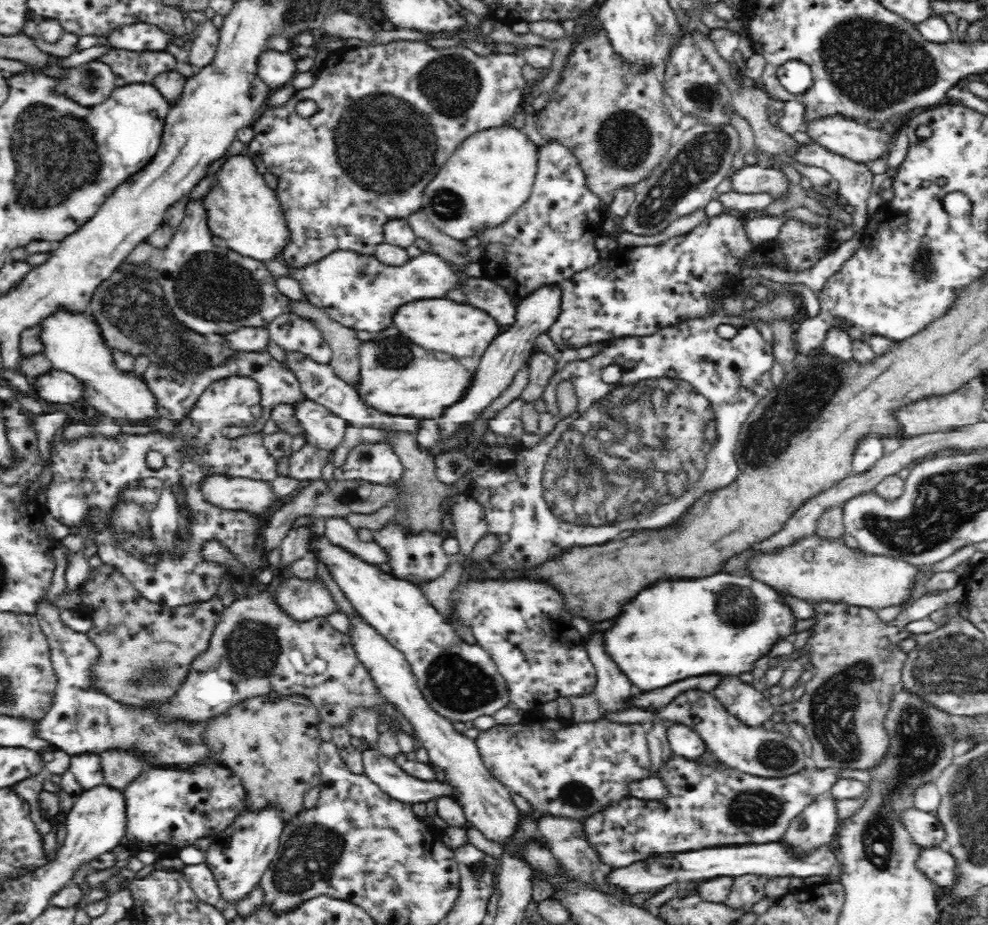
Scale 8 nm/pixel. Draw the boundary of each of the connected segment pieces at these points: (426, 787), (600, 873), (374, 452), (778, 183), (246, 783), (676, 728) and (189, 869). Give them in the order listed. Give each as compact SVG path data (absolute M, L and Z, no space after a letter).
M370 749L361 752L365 775L382 792L391 798L410 805L426 803L434 800L436 796L450 795L449 786L440 784L439 781L426 782L408 774L398 764L394 757L380 753L380 750Z
M541 817L537 822L537 830L571 875L578 875L582 881L598 883L605 891L611 890L611 886L603 879L606 872L612 868L600 863L586 839L582 838L581 822L566 818Z
M364 442L350 451L346 460L334 470L334 477L382 484L390 484L401 478L401 459L392 448L392 443Z
M744 165L727 178L730 190L740 194L770 191L774 198L780 198L788 188L788 182L780 169L768 170L756 165Z
M266 695L243 700L224 714L213 718L213 724L208 730L209 743L224 757L225 766L239 778L243 788L243 806L239 816L272 810L285 822L305 808L306 793L321 782L319 754L323 741L319 737L318 728L322 721L318 707L309 698L298 695L276 703L271 702Z
M682 723L666 724L665 737L676 756L693 759L706 749L705 742L691 727Z
M206 862L200 864L185 864L181 871L189 882L190 888L202 901L214 905L220 896L219 888L213 871Z

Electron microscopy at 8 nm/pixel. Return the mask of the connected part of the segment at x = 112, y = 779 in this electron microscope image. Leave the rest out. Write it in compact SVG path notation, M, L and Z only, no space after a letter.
M126 753L100 754L103 772L103 785L114 790L123 791L142 770L146 770L143 764Z

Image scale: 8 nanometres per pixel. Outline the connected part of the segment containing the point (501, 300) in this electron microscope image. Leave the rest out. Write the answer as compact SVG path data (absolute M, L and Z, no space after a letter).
M467 277L462 292L468 299L468 304L487 312L501 327L510 326L514 321L514 296L504 285L486 277Z

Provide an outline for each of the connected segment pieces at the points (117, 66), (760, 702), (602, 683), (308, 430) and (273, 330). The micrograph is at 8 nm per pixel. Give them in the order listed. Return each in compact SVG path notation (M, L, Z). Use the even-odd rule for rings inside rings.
M113 47L106 50L102 56L95 60L100 64L105 64L112 72L120 78L124 78L127 83L151 84L152 79L161 72L174 71L178 60L168 51L137 51L125 48Z
M726 680L714 690L730 714L742 721L748 728L760 728L776 712L763 693L740 680Z
M596 633L591 635L585 645L588 658L595 668L596 682L593 692L597 696L603 714L622 714L626 708L636 705L636 692L630 682L626 682L626 676L618 672L618 668L602 654L600 648L600 636Z
M305 395L300 400L296 399L291 405L291 415L298 421L299 426L306 434L308 441L318 444L321 449L334 449L341 441L344 427L347 424L341 418L338 418L332 411L324 405L308 399Z
M294 311L281 314L267 330L271 340L288 354L297 353L322 365L330 365L333 360L332 348L322 332L309 319Z

